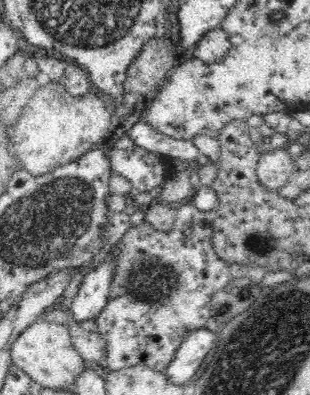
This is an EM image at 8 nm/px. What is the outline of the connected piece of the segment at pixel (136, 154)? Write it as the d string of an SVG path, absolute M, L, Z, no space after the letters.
M123 125L122 129L116 145L112 149L106 150L112 172L127 178L136 192L147 192L161 187L168 177L164 172L164 162L169 153L160 156L138 148L129 139L125 131L126 125Z

